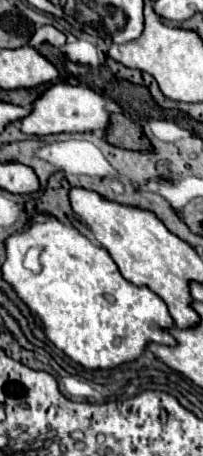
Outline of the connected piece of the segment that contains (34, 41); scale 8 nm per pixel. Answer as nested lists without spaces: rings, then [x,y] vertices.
[[[42,26],[42,28],[38,28],[34,32],[34,36],[30,38],[28,44],[34,46],[34,48],[38,48],[42,42],[48,42],[52,46],[62,46],[66,42],[66,36],[62,32],[58,32],[54,26]]]

